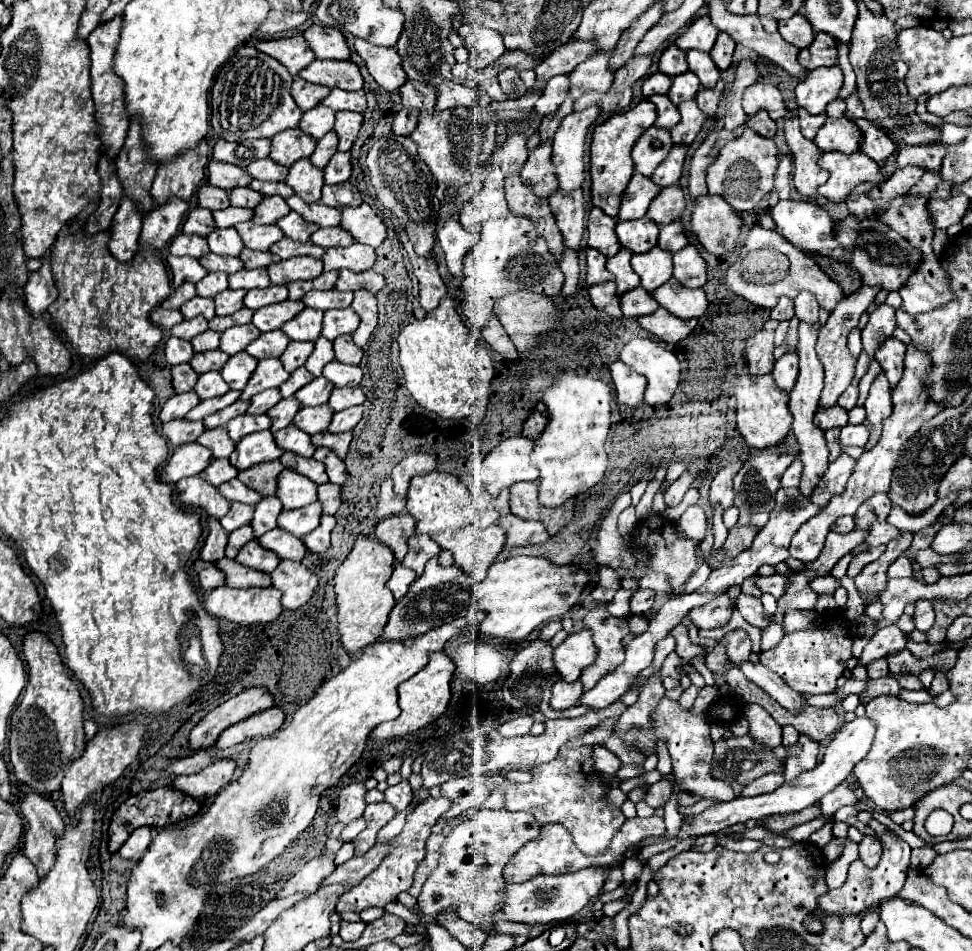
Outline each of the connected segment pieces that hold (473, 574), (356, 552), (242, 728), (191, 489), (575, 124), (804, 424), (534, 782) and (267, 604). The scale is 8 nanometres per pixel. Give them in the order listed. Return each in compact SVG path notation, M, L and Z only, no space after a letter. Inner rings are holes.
M430 472L412 478L406 510L416 520L416 534L428 534L440 548L452 552L456 566L464 570L474 582L486 578L490 564L504 548L506 534L498 524L492 524L484 530L478 524L468 524L468 490L456 476Z
M358 536L350 556L338 566L336 570L336 606L338 606L338 632L340 632L340 642L346 648L348 654L356 654L360 648L376 642L382 636L382 630L388 622L388 614L394 608L394 598L392 592L386 588L386 582L394 570L394 554L390 552L388 546L380 544L374 536Z
M270 708L268 712L258 712L252 718L246 718L234 726L230 726L228 730L224 730L216 742L218 750L230 748L234 744L240 744L244 740L250 738L258 738L258 736L270 736L274 734L286 720L286 714L282 708Z
M198 476L182 478L174 486L184 506L202 508L210 516L216 516L216 518L222 518L230 510L230 502L218 492L218 488L212 488L208 482L204 482Z
M592 106L582 112L568 114L552 144L552 164L556 170L558 190L562 194L568 194L572 190L580 190L584 184L584 144L586 144L586 132L598 118L600 108Z
M800 322L800 344L798 344L798 356L800 356L800 374L798 374L798 382L794 386L794 390L790 392L790 412L794 416L794 424L792 430L796 434L798 446L800 446L800 454L798 458L804 464L804 472L802 472L802 482L800 482L800 492L802 494L812 494L812 486L816 486L816 478L820 478L820 474L824 474L824 470L828 468L830 460L830 452L824 440L824 432L814 426L814 414L818 410L818 400L820 400L820 392L822 392L822 382L824 382L824 370L820 364L820 358L814 350L816 346L816 334L818 334L818 324L810 326L806 322Z
M566 742L556 760L548 764L532 766L532 780L526 784L510 784L500 774L494 774L492 784L498 784L504 792L504 808L510 812L528 812L534 814L538 826L546 826L550 822L562 824L574 838L574 844L584 854L600 854L624 824L624 814L614 804L606 802L609 787L603 778L594 773L592 766L592 750L594 746L582 742Z
M220 586L206 596L206 610L216 618L226 618L238 624L272 622L280 616L280 590L270 588L230 588Z

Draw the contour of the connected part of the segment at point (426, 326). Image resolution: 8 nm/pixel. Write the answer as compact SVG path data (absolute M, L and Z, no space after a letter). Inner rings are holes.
M446 296L436 310L406 326L398 336L398 344L406 388L422 408L444 420L478 416L486 408L494 366L488 350L472 338L470 330L460 320L452 296Z

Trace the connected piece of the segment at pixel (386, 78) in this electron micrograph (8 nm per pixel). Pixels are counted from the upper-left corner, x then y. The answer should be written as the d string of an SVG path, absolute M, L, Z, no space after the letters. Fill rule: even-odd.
M360 38L354 42L354 48L378 86L386 88L388 92L396 92L406 82L406 74L400 66L402 60L394 48L380 48Z

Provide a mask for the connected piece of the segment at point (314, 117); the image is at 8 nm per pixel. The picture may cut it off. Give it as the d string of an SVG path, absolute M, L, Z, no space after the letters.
M318 104L316 108L304 112L300 120L300 130L316 140L320 140L326 132L330 132L332 126L334 126L334 112L324 104Z

